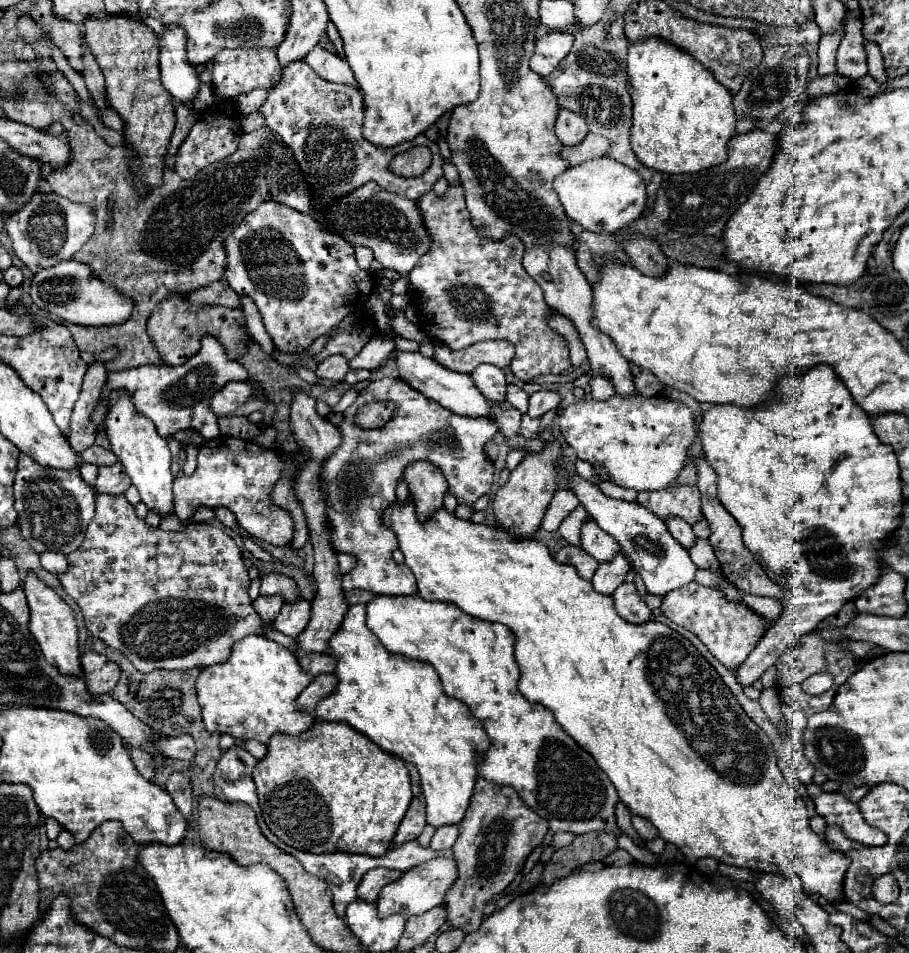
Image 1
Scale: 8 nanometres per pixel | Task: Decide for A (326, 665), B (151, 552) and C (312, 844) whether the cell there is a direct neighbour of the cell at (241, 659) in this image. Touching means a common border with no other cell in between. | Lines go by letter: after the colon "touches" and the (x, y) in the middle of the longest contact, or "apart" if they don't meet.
A: touches (300, 665)
B: touches (230, 650)
C: touches (290, 733)

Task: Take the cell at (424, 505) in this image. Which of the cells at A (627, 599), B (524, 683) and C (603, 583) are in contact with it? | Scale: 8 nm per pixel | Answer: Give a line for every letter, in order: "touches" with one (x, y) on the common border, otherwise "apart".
A: apart
B: touches (416, 510)
C: apart

